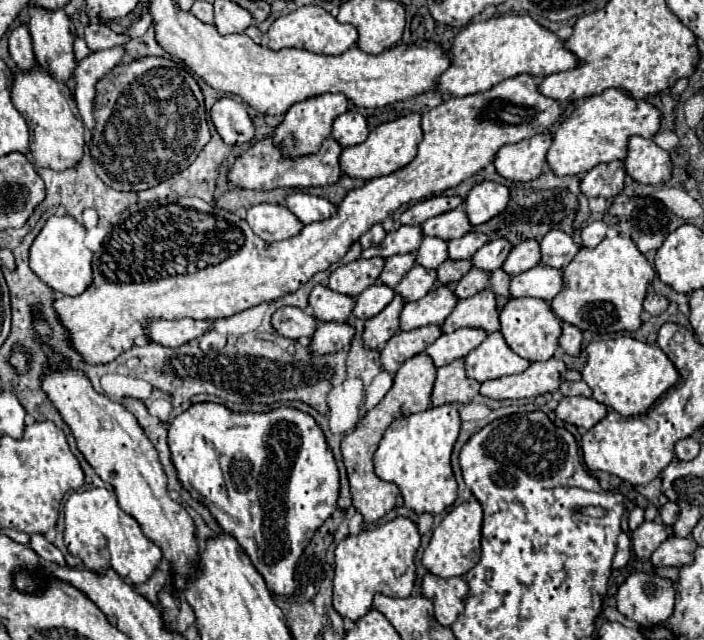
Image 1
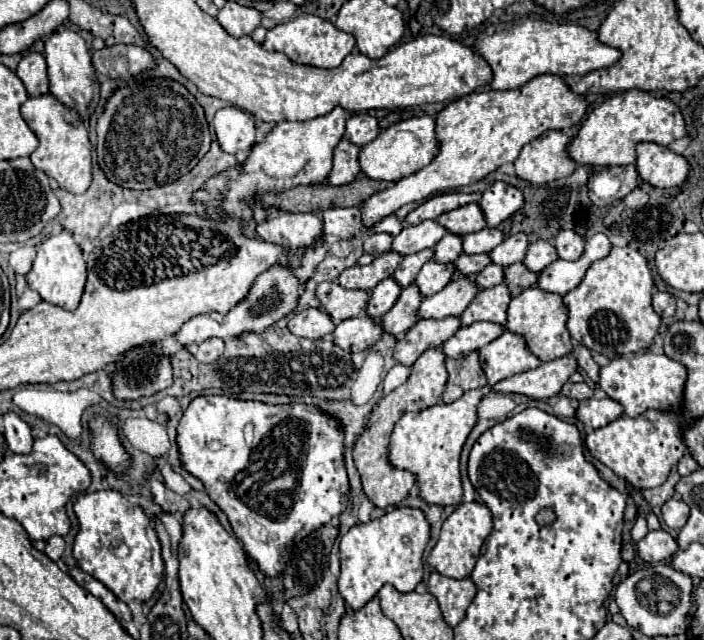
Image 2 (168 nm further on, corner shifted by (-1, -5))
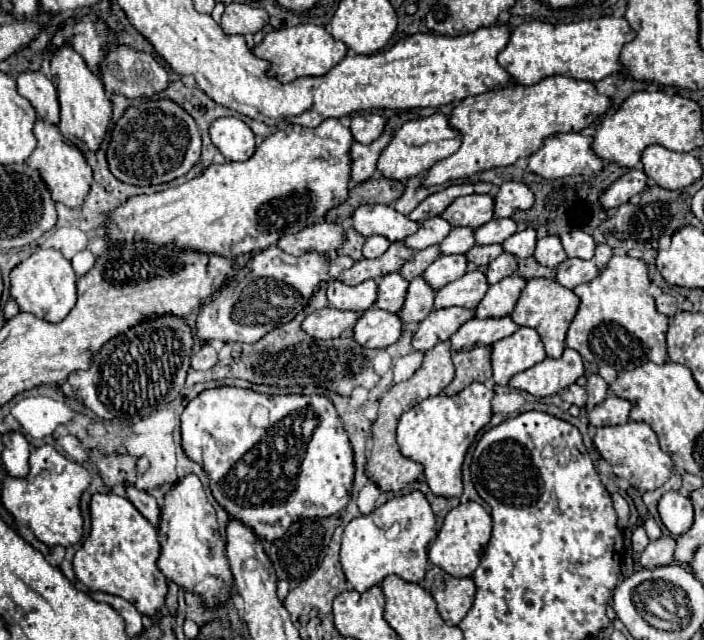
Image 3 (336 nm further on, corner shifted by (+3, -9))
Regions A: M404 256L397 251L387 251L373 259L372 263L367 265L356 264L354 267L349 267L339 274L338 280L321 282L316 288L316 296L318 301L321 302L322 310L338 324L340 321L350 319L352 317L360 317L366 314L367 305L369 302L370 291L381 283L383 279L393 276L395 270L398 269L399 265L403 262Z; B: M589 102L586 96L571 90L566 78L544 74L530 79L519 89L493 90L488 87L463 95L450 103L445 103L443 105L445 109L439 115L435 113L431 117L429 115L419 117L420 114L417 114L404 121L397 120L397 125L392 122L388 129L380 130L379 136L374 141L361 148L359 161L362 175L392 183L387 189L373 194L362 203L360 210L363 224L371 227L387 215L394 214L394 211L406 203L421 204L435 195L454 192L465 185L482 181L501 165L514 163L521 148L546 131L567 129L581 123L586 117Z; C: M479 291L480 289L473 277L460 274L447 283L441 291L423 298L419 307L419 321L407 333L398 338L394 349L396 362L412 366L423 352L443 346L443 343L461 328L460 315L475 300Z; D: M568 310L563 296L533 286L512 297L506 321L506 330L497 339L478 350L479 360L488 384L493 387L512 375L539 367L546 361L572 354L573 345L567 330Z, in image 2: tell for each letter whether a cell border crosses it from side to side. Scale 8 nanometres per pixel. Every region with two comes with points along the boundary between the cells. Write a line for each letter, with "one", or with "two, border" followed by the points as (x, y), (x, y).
A: two, border (337, 281), (347, 288), (363, 288), (369, 292)
B: two, border (435, 115), (435, 135), (438, 141), (437, 154), (425, 166), (392, 183)
C: two, border (459, 316), (450, 314), (441, 318), (420, 318)
D: two, border (506, 330), (518, 333), (524, 339), (526, 346), (542, 361)

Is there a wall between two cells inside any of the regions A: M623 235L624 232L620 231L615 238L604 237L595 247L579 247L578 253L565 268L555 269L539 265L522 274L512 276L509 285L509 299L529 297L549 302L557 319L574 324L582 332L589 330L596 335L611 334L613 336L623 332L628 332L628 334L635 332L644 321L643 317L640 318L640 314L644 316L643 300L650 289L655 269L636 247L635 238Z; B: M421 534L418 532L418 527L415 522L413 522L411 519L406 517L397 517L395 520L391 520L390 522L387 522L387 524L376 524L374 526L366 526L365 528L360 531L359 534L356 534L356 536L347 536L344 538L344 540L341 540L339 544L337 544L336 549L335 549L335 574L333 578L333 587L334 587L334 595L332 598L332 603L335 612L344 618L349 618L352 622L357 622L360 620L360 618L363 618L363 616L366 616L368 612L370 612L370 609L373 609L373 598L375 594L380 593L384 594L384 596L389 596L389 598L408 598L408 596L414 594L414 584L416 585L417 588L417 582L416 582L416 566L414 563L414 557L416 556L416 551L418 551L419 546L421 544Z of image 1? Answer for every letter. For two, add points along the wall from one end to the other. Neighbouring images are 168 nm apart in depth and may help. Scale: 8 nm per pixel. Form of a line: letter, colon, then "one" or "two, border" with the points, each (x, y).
A: two, border (561, 269), (561, 288), (549, 302)
B: one

